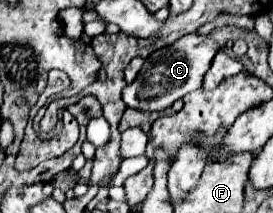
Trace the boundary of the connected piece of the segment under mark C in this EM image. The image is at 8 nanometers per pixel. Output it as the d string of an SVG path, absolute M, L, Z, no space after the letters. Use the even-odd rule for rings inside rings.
M186 34L180 40L176 40L174 44L156 50L154 54L150 54L144 60L144 66L138 72L144 76L136 78L132 84L128 84L122 90L122 100L126 102L128 108L136 108L136 110L150 110L150 112L166 110L184 94L200 88L202 76L210 68L210 62L212 62L214 54L218 52L218 48L220 48L220 44L210 36ZM148 74L154 74L154 76L148 76Z

